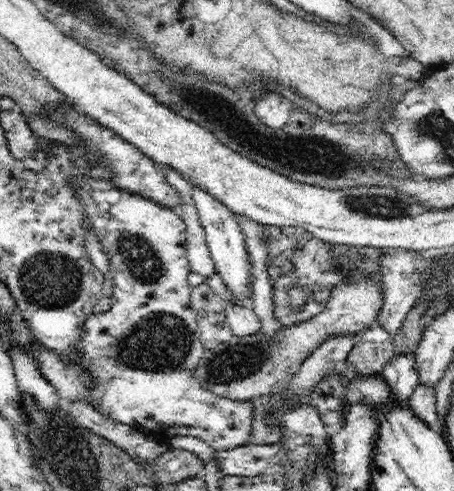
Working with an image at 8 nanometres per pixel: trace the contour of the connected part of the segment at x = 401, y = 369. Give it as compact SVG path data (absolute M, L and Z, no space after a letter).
M415 352L395 356L382 370L381 376L392 387L395 404L406 404L412 391L420 384L415 362Z

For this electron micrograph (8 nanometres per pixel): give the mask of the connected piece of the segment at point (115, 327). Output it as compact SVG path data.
M97 174L74 179L73 191L81 199L88 224L109 258L109 276L115 286L110 297L110 310L98 314L92 312L86 318L77 345L81 360L76 364L64 361L35 340L31 354L37 357L42 377L56 389L62 403L84 400L107 418L136 430L166 430L166 441L172 443L181 438L198 437L216 451L246 444L252 434L254 407L245 401L220 398L194 379L205 349L191 307L192 286L187 279L191 266L187 257L187 230L181 213L138 193L122 190Z

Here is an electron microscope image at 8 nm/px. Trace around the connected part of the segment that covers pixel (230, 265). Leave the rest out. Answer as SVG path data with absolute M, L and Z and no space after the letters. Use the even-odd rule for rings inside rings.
M191 184L191 195L205 230L209 253L215 262L215 272L220 274L220 278L226 283L226 287L232 291L232 295L236 299L249 305L251 266L242 228L239 227L238 221L234 218L234 213L224 206L224 203L210 195L204 187Z

